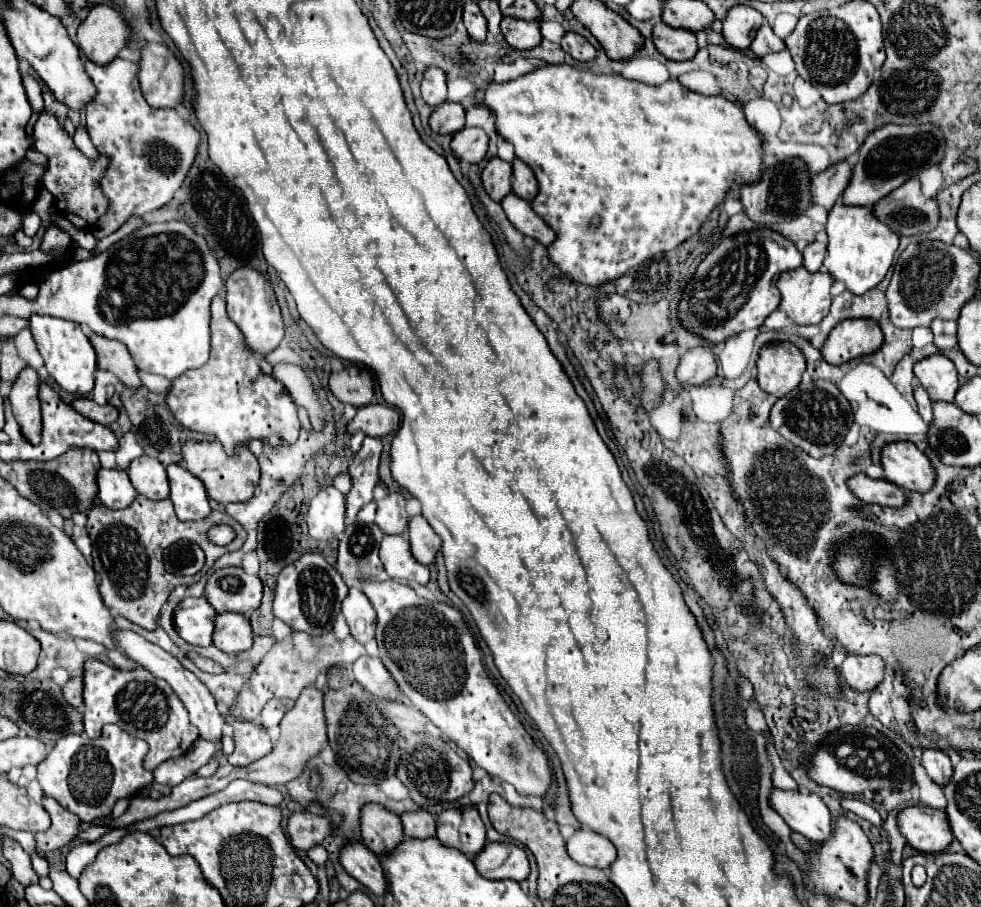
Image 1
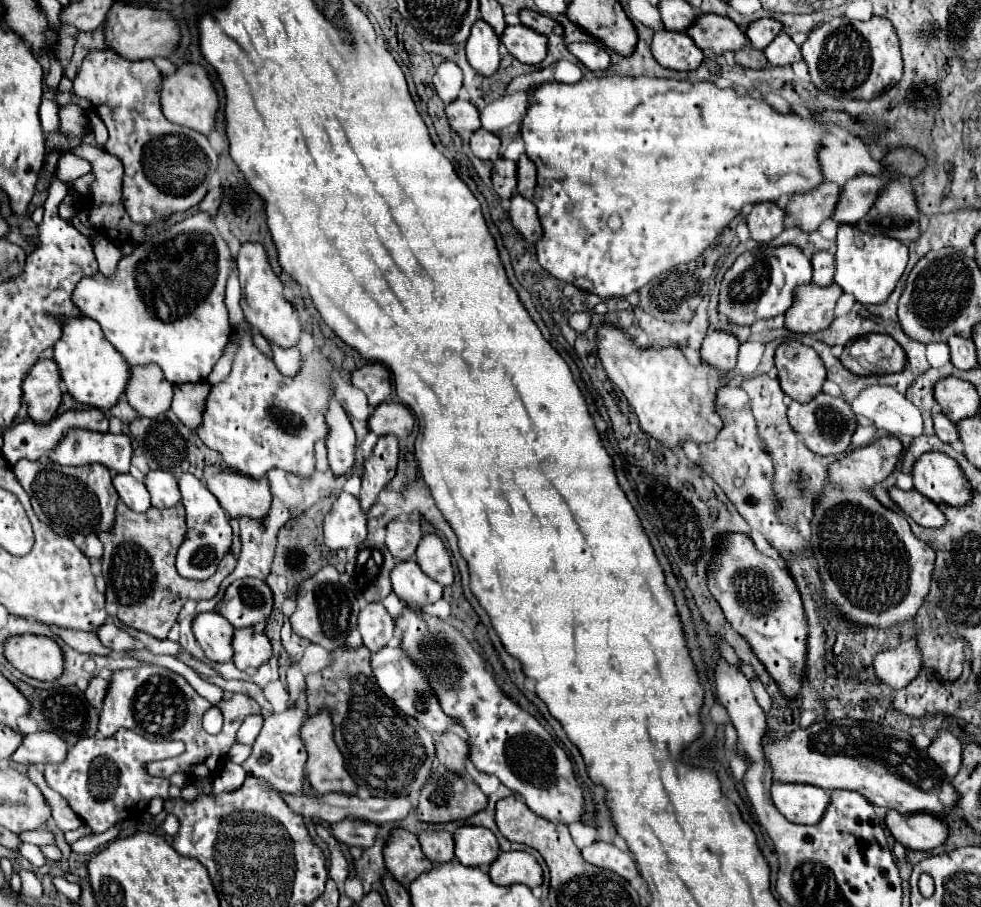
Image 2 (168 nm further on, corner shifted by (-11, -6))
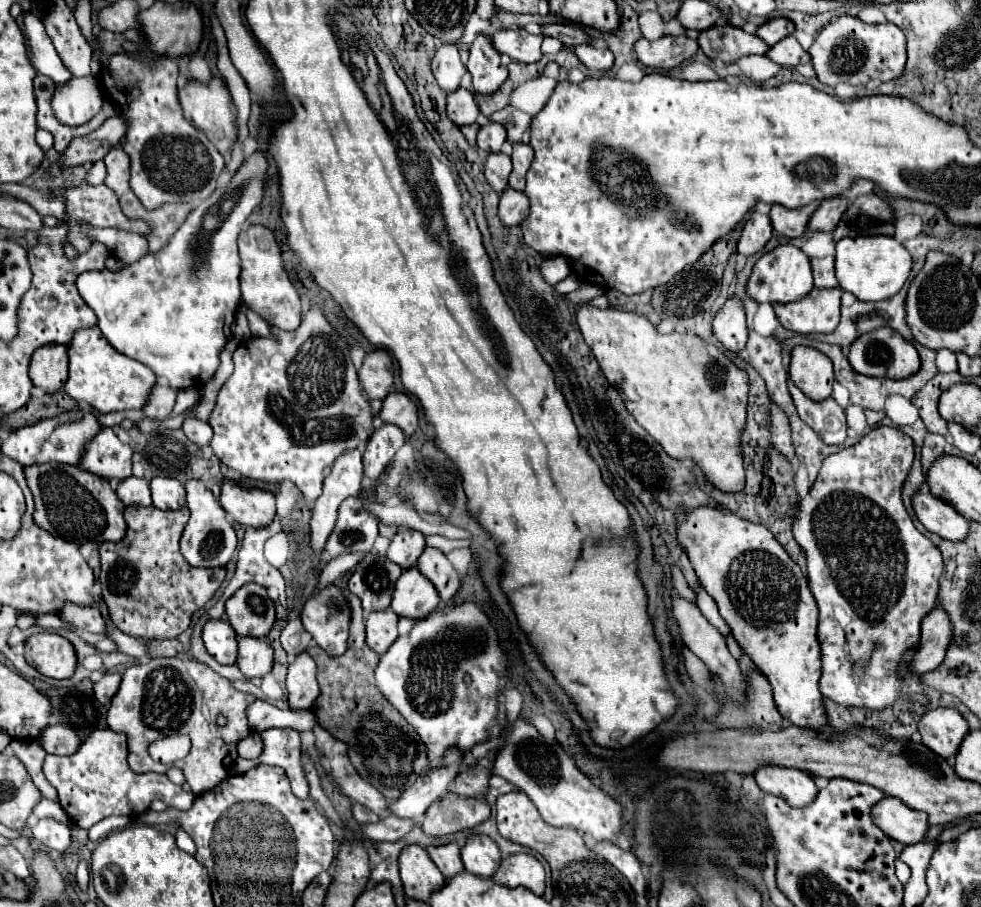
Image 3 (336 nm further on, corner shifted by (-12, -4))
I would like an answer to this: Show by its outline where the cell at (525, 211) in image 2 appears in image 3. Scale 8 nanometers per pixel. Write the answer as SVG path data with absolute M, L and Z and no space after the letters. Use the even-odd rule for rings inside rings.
M512 187L506 189L506 193L502 193L500 197L500 221L506 227L516 227L522 225L522 221L528 217L530 213L530 201L522 191L516 191Z

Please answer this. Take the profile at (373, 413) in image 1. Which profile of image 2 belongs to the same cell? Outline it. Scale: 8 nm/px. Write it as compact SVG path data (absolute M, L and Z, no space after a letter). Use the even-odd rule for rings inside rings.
M385 401L375 407L373 415L369 417L369 429L373 433L381 435L395 435L399 439L405 439L413 431L415 419L411 411L403 403Z

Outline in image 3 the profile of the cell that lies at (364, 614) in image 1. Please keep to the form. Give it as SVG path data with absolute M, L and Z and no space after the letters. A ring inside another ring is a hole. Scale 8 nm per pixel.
M388 607L384 611L372 611L366 617L366 643L378 655L386 653L388 647L396 641L398 615Z

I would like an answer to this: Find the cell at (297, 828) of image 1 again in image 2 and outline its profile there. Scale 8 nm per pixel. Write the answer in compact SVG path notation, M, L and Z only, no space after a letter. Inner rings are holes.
M343 819L339 823L333 825L333 837L339 843L345 843L349 847L371 847L375 843L375 835L377 835L379 827L369 823L369 821L351 821L351 819Z

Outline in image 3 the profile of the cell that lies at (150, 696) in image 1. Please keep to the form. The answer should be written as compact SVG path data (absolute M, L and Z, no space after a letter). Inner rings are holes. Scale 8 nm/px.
M162 657L150 659L148 663L136 663L124 671L122 683L106 713L106 721L112 731L128 735L128 765L134 773L166 773L168 767L152 761L148 745L168 733L188 735L192 739L192 749L188 757L174 761L174 765L184 771L186 783L192 787L192 793L198 795L214 789L228 777L228 767L238 757L236 743L250 735L246 707L254 701L254 695L232 689L228 679L216 675L198 661ZM218 713L228 719L226 727L216 725Z

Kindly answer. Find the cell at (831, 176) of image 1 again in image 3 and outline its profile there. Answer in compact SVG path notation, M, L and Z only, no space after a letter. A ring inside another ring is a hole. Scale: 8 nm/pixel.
M818 201L802 207L802 209L786 209L782 205L772 205L770 211L770 219L772 219L772 227L778 235L782 237L802 237L804 231L808 229L808 221L810 215L814 213L814 209L818 207Z

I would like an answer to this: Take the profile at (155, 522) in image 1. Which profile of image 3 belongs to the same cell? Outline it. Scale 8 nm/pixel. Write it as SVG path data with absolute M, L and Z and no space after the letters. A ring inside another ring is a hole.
M126 507L124 519L128 525L128 531L122 541L118 543L102 543L100 545L100 561L102 561L102 571L100 571L100 583L102 583L102 599L108 605L110 619L114 625L124 631L126 635L132 637L142 637L142 639L174 639L180 633L184 633L190 625L190 619L194 611L204 607L218 587L222 585L226 577L226 569L194 569L192 565L186 563L186 559L180 553L178 539L182 535L182 529L188 521L190 513L186 507L178 511L162 511L150 507Z

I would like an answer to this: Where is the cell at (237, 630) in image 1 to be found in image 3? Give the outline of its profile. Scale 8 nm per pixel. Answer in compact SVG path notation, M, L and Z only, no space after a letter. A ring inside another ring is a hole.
M242 637L238 641L236 665L248 679L264 677L272 669L272 655L274 655L274 649L266 639Z

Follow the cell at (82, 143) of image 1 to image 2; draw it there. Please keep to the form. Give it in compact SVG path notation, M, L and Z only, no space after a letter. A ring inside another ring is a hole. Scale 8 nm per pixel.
M91 111L91 113L87 113L87 115L89 115L91 129L93 129L93 135L95 135L97 143L99 143L99 145L105 145L105 143L107 143L107 127L105 127L105 123L99 119L99 115L97 115L95 111Z

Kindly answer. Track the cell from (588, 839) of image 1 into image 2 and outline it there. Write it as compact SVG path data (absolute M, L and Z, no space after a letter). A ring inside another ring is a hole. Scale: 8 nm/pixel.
M599 841L599 843L593 843L593 845L585 847L581 853L583 853L583 859L587 863L597 865L601 869L615 871L617 875L621 875L627 881L637 877L637 867L635 867L633 855L629 851L621 851L613 843Z

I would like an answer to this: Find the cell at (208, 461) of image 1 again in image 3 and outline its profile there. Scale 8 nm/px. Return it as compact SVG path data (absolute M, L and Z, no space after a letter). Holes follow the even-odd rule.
M224 481L220 491L220 505L234 521L244 527L262 527L268 525L274 515L274 495L258 487L242 487L234 481Z

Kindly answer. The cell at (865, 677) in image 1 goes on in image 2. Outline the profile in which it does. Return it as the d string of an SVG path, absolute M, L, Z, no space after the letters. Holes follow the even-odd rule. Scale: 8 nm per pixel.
M917 639L903 641L897 649L879 653L875 657L875 673L893 689L903 689L921 671L921 653Z

